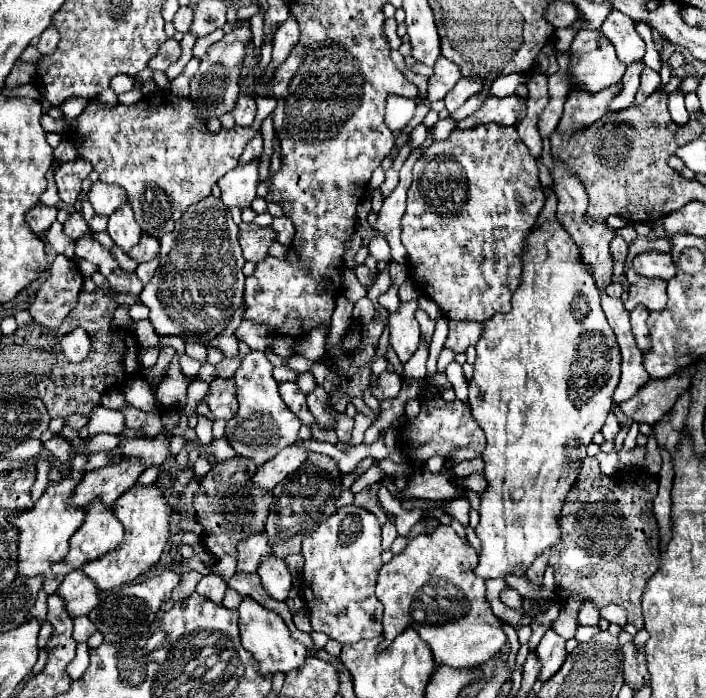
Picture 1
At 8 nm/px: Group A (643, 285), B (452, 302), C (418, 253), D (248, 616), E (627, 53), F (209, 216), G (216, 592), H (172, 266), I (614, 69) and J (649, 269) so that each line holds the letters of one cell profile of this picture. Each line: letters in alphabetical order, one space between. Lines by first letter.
A
B C
D
E
F H
G
I
J

